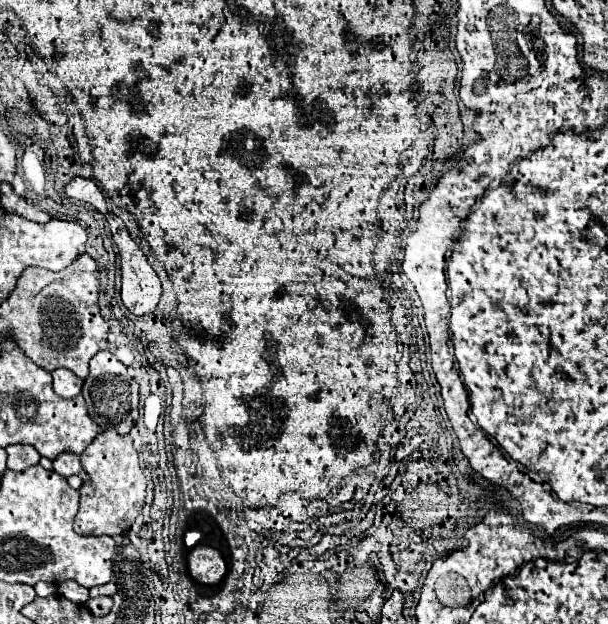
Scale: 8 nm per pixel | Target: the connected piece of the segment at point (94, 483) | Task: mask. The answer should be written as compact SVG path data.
M107 429L93 439L93 443L81 455L83 469L89 473L89 481L79 489L81 507L75 517L75 531L81 535L119 535L125 527L131 527L145 503L145 475L137 461L129 435L117 435L115 429Z

